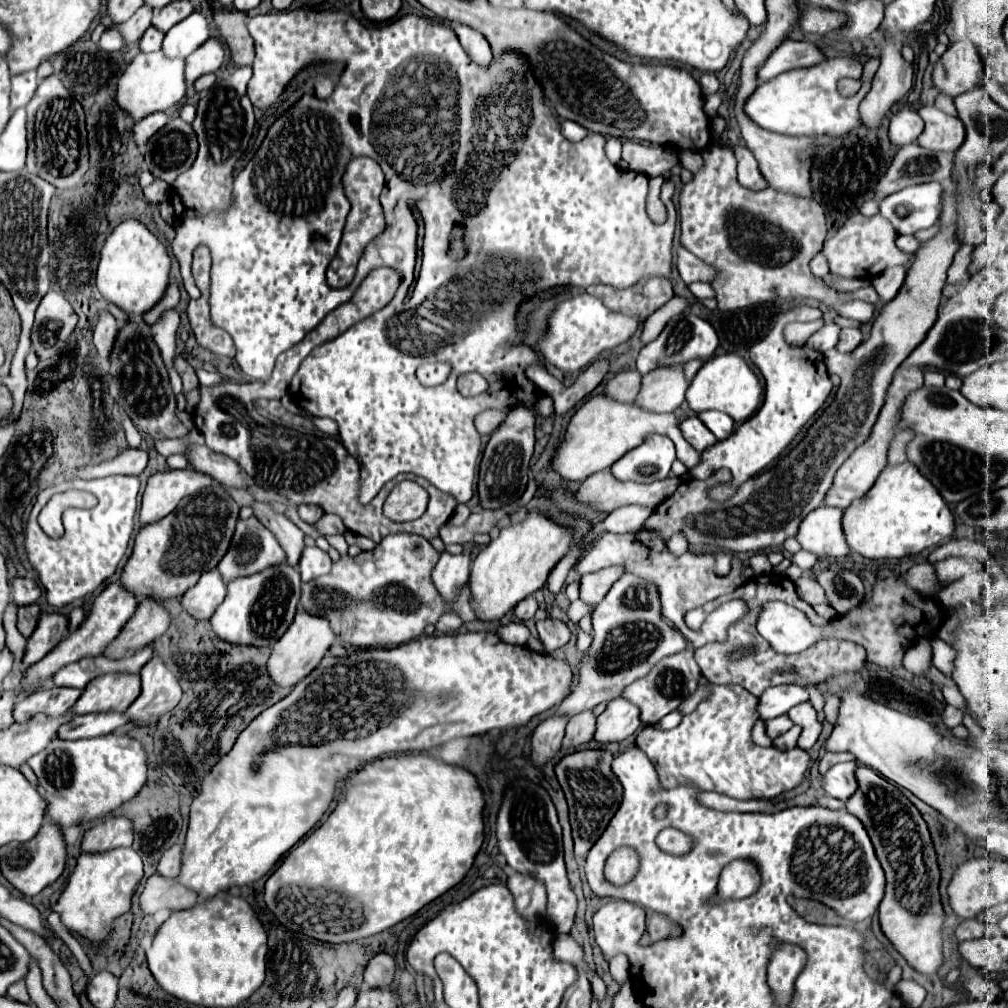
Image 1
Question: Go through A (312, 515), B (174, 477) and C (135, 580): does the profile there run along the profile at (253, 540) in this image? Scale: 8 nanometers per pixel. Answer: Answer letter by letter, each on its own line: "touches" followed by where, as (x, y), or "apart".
A: apart
B: apart
C: touches (229, 545)

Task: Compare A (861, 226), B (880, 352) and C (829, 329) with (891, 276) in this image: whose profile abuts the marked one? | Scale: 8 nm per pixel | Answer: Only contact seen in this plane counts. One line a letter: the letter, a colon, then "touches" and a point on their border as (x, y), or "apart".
A: touches (888, 268)
B: touches (898, 290)
C: apart

